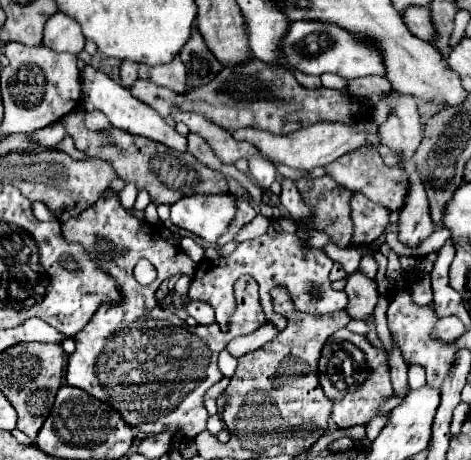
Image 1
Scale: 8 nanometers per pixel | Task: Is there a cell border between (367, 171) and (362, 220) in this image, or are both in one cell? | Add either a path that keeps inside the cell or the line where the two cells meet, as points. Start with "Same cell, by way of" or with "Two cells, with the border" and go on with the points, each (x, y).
Two cells, with the border (352, 193), (361, 192), (362, 195), (369, 197), (369, 200), (372, 200), (374, 203), (380, 204), (381, 206), (384, 206), (385, 208), (392, 211)

